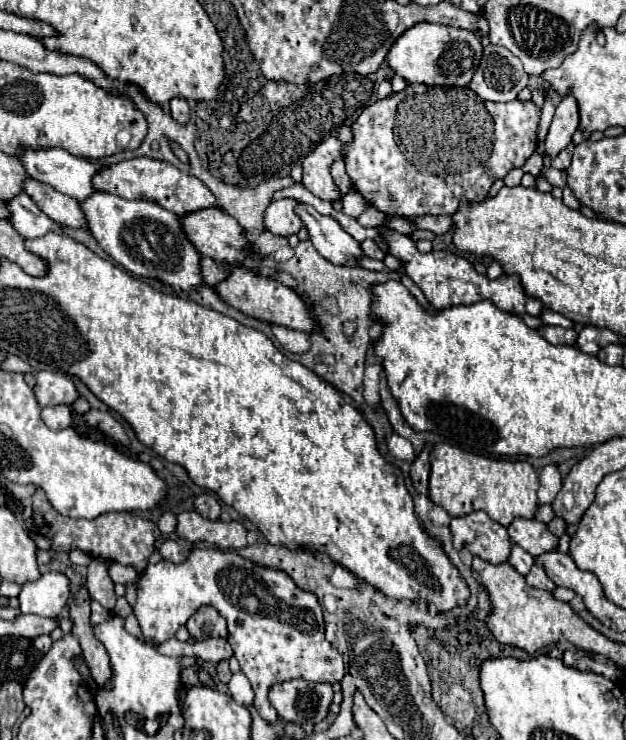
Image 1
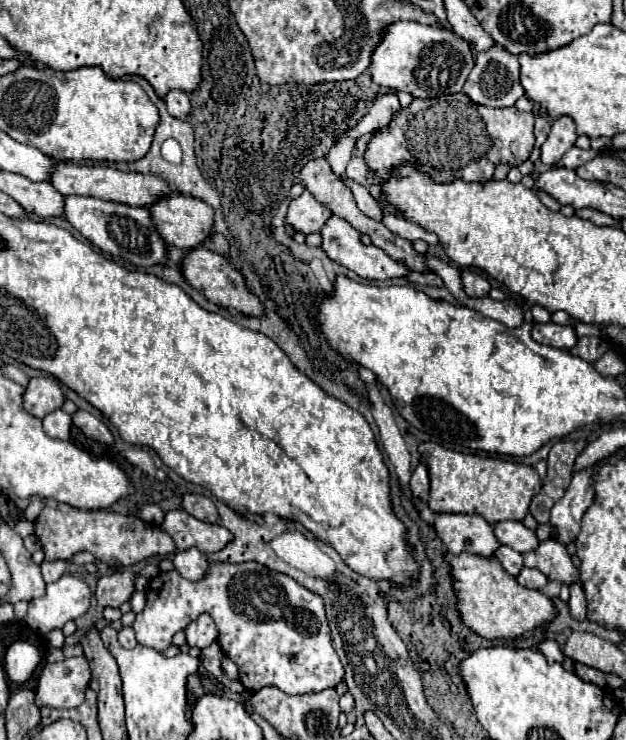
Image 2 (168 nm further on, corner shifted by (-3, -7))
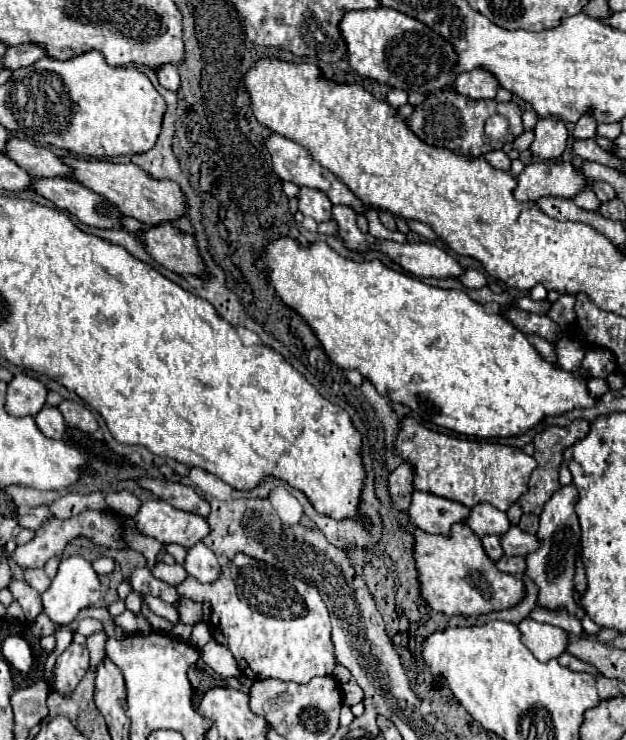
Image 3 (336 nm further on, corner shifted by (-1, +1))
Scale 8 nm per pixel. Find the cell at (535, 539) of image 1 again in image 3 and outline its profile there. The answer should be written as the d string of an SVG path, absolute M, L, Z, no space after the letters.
M477 503L475 507L471 507L469 517L463 521L477 537L483 535L501 535L505 533L505 529L509 529L509 519L503 511L495 509L489 503Z

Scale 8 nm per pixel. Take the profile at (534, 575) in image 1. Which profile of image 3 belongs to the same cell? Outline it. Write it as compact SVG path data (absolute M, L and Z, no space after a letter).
M501 557L495 561L497 569L503 571L503 573L509 573L509 575L523 575L525 571L525 557Z

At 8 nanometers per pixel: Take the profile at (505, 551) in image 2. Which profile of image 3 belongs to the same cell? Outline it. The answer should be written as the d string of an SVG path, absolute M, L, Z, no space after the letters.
M485 535L485 537L481 537L481 545L483 545L483 551L485 551L493 561L503 555L497 535Z

